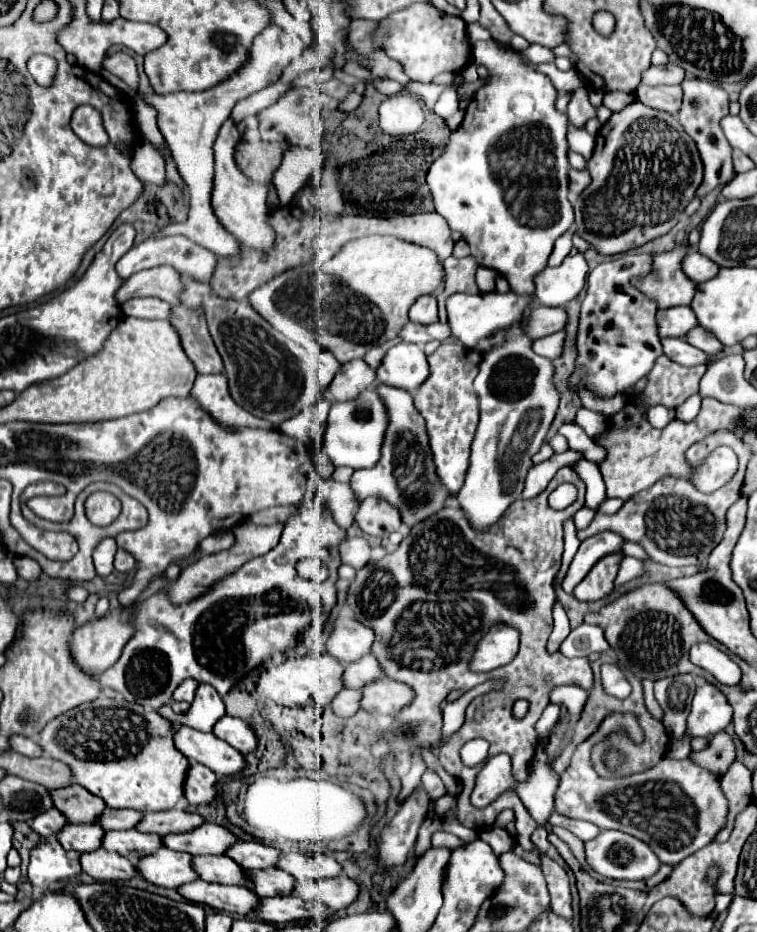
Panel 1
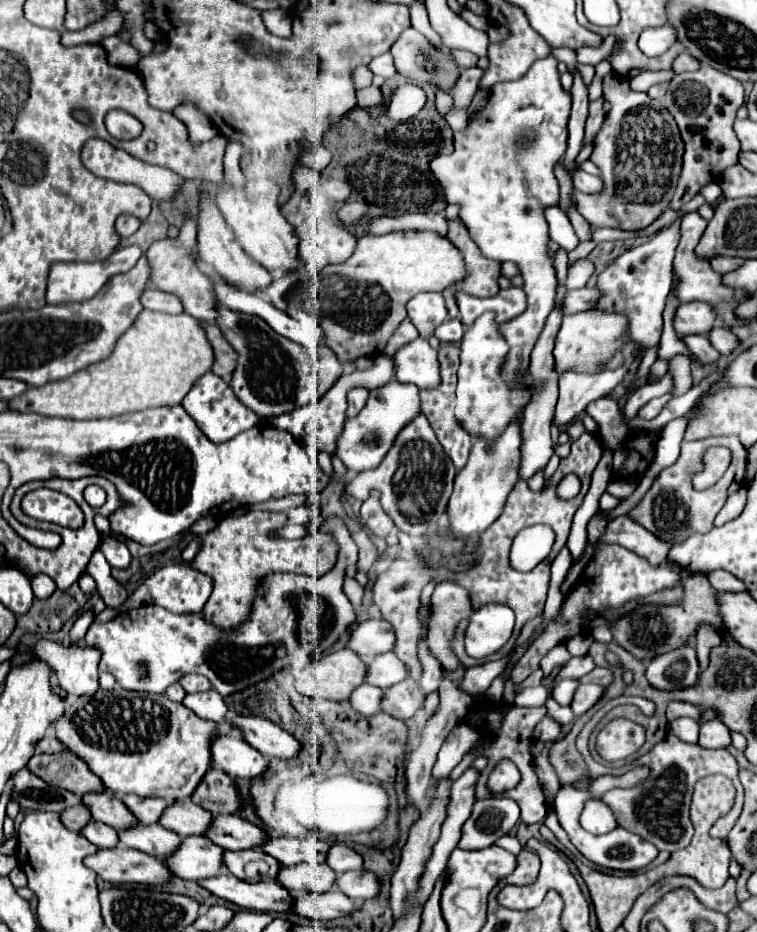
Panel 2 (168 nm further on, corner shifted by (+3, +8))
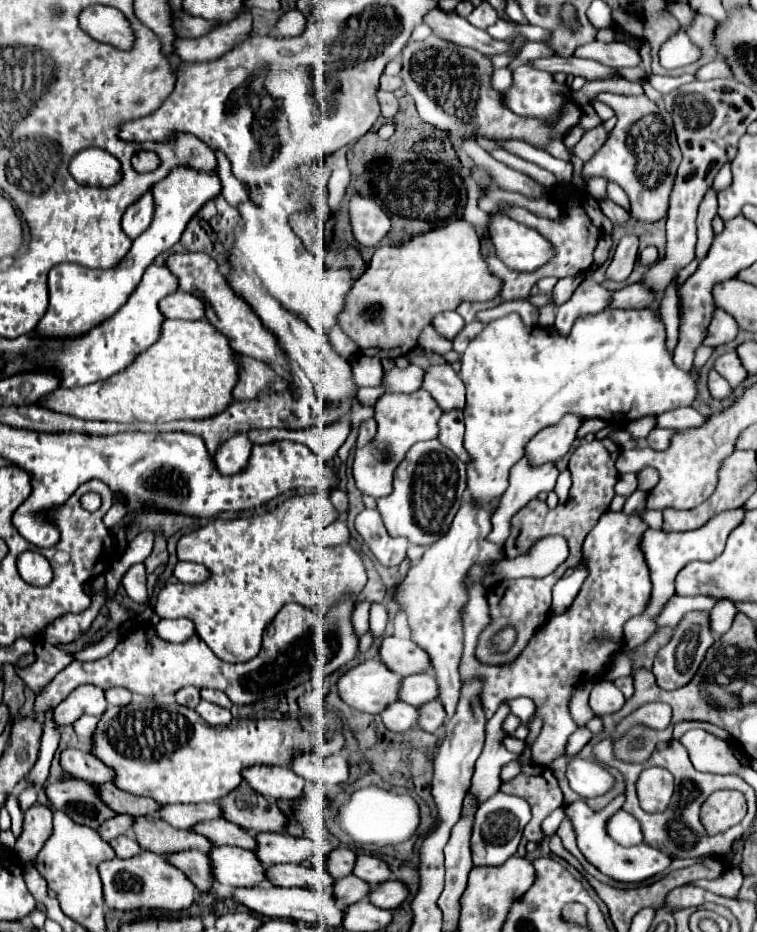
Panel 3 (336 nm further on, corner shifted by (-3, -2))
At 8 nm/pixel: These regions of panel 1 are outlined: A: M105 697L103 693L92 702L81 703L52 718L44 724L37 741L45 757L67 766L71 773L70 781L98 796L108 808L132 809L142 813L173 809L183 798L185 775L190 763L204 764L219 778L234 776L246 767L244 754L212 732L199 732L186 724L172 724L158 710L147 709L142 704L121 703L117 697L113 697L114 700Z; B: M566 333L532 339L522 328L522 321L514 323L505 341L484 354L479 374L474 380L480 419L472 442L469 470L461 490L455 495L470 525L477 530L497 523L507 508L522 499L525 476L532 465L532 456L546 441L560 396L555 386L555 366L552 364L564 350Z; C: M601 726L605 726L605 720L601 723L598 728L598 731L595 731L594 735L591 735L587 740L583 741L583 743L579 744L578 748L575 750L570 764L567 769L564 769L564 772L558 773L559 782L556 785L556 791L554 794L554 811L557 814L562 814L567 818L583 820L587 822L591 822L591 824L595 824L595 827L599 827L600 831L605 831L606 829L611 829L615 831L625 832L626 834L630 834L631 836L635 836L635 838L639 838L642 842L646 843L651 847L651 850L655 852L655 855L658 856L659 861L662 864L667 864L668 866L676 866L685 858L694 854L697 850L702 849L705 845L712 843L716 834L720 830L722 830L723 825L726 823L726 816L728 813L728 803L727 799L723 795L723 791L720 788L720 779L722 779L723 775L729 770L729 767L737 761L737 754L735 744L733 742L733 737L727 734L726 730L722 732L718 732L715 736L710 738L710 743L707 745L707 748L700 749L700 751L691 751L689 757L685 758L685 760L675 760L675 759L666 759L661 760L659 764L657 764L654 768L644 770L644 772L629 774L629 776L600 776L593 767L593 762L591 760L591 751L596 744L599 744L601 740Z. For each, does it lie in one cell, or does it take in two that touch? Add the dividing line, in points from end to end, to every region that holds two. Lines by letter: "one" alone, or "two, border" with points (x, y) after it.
A: two, border (172, 724), (173, 744), (190, 762)
B: two, border (534, 339), (531, 342), (532, 348), (539, 355), (546, 356), (552, 360)
C: two, border (689, 756), (693, 762), (708, 770), (719, 779)

